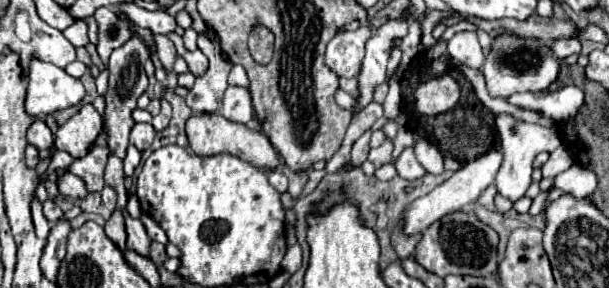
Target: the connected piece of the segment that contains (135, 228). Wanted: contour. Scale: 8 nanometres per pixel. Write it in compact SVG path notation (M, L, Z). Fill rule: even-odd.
M123 209L123 217L125 217L125 229L127 229L127 249L137 251L139 255L149 255L151 239L147 237L143 223L139 219L133 219L125 209Z

